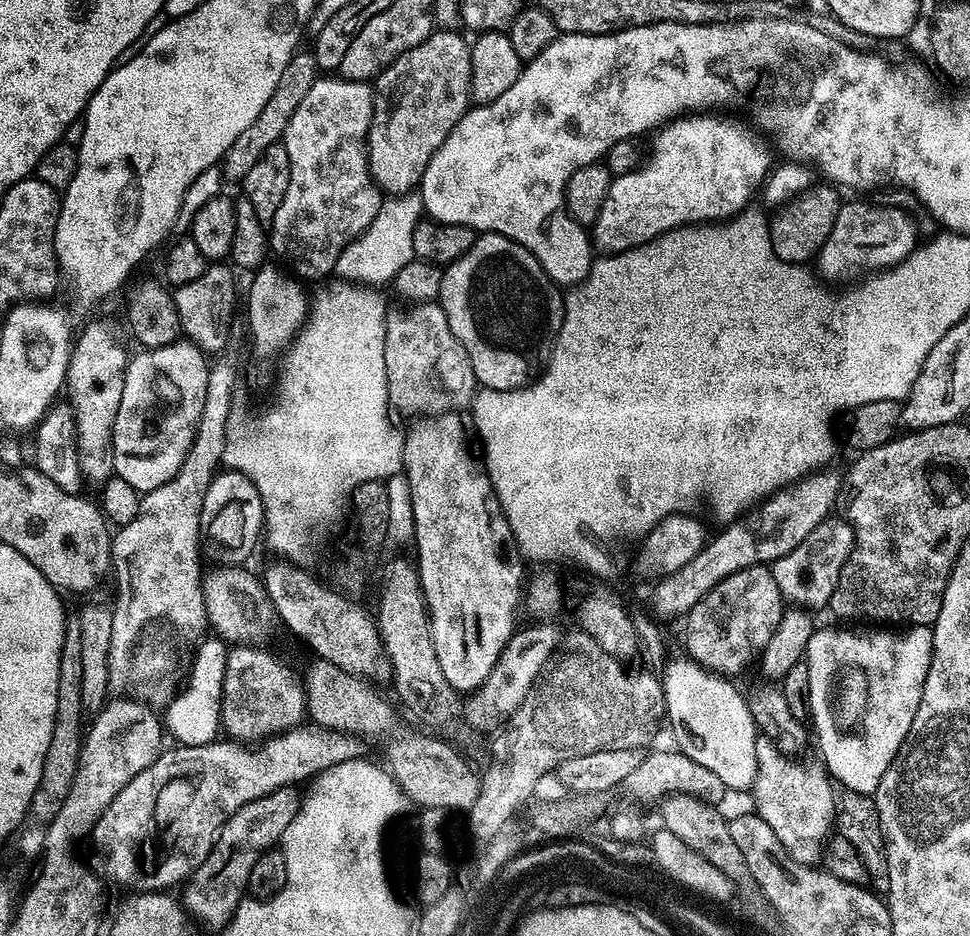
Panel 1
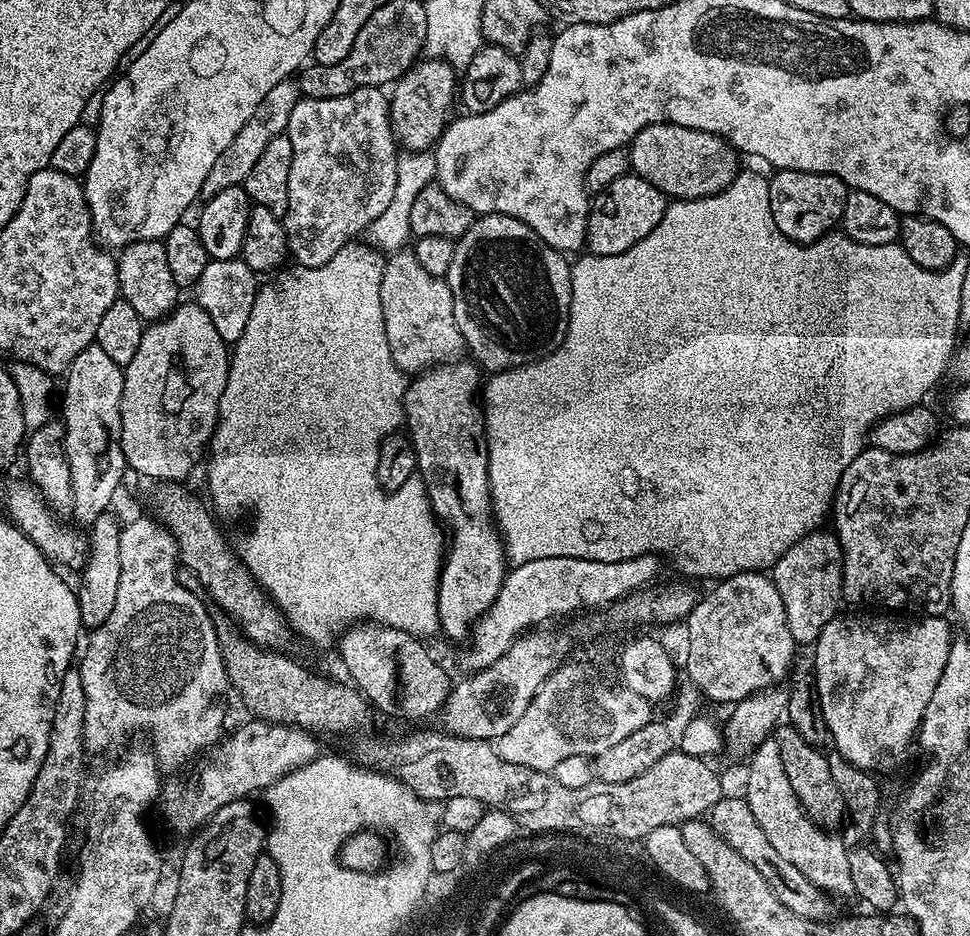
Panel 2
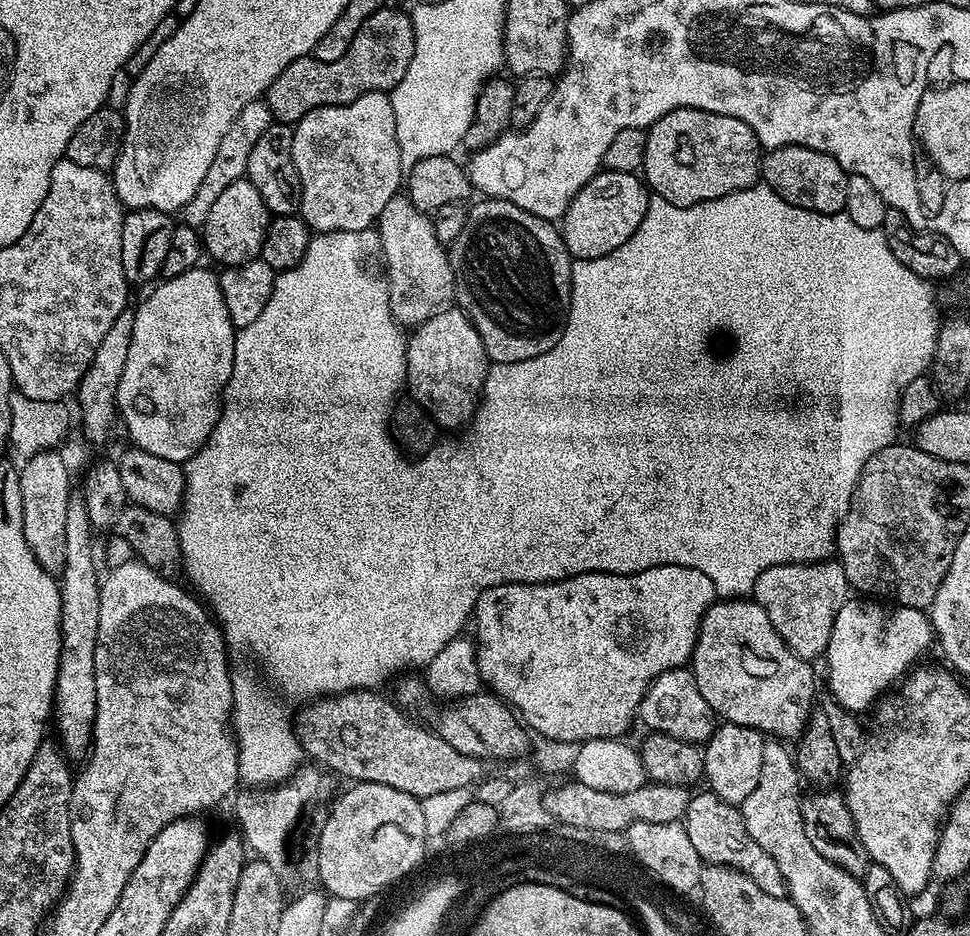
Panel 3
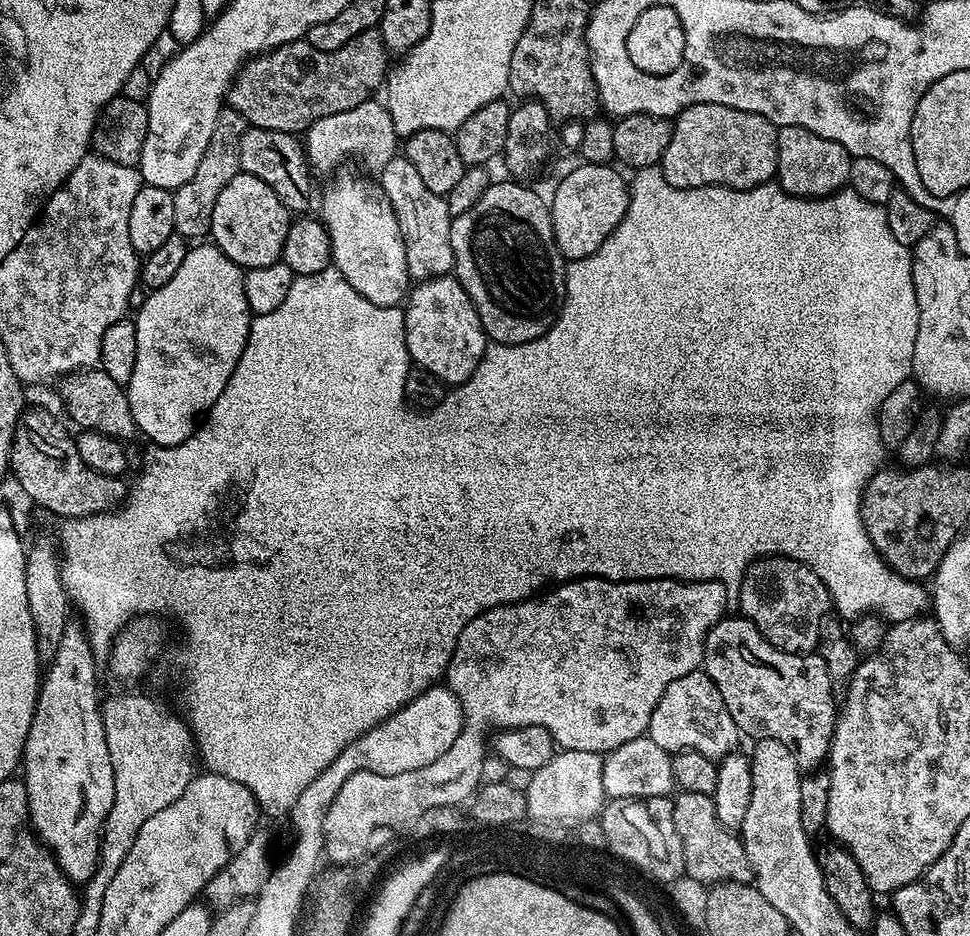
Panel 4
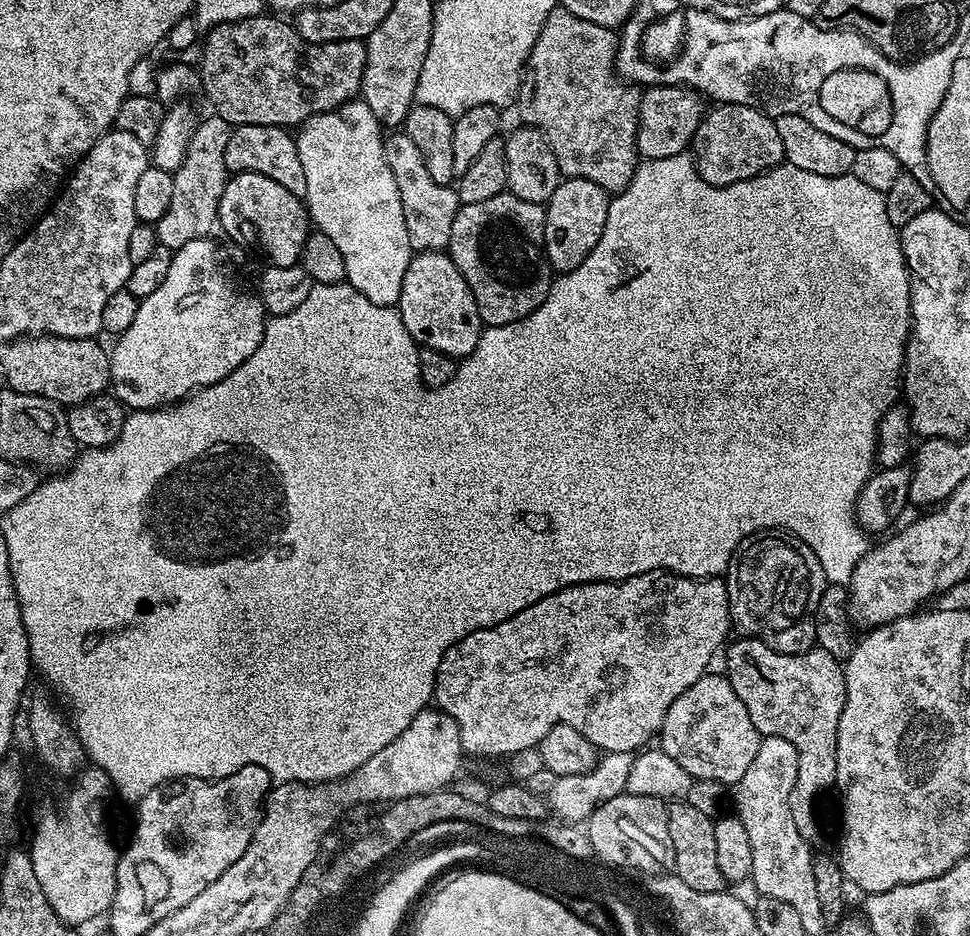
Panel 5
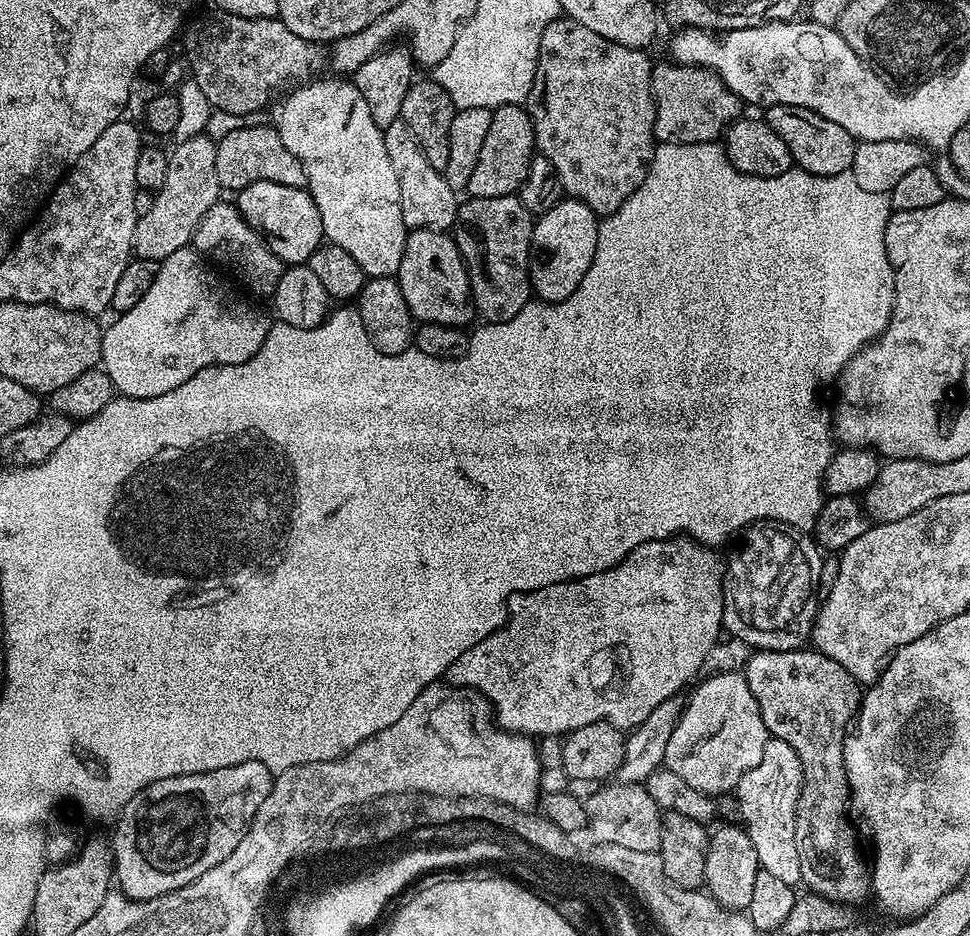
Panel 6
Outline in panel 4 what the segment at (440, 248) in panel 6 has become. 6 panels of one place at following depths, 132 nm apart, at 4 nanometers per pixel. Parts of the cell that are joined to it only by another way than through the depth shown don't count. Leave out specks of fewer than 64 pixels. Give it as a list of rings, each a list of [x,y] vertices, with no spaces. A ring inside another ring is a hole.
[[[455,275],[419,281],[402,308],[409,361],[434,374],[446,386],[465,384],[474,374],[490,341],[478,318],[478,310]]]

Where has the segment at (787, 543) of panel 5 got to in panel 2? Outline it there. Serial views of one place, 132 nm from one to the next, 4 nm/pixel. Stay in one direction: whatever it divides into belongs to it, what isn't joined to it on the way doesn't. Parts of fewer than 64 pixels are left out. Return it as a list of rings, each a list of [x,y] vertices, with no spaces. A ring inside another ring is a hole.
[[[817,530],[806,534],[778,562],[772,565],[770,575],[778,594],[782,594],[782,606],[786,610],[786,622],[797,645],[815,645],[821,630],[841,611],[842,582],[844,581],[844,551],[835,531]]]

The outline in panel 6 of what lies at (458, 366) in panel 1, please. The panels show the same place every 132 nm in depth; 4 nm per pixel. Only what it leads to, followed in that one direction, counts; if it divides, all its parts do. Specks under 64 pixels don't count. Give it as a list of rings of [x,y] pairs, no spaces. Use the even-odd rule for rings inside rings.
[[[404,120],[394,121],[389,128],[383,129],[383,133],[390,163],[394,166],[395,177],[398,178],[402,220],[406,228],[451,229],[456,223],[458,193],[450,190],[443,171],[430,166],[426,154],[422,154],[422,146],[418,146],[414,134],[410,134]]]

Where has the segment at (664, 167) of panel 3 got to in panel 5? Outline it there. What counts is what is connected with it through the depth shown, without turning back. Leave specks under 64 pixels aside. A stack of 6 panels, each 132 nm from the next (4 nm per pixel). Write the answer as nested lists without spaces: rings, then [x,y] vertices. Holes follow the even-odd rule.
[[[719,103],[714,107],[700,120],[692,143],[694,163],[704,181],[719,188],[747,183],[783,163],[782,138],[773,117],[741,104]]]

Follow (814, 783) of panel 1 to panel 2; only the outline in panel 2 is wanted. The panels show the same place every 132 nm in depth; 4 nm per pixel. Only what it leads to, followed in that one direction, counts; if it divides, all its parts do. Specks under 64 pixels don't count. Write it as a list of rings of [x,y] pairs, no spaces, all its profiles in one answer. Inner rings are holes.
[[[769,738],[752,752],[748,764],[748,781],[744,784],[742,795],[754,813],[758,826],[762,826],[766,838],[786,862],[794,862],[814,886],[827,892],[833,898],[852,896],[855,893],[854,881],[850,878],[850,862],[847,861],[846,844],[829,834],[805,814],[803,806],[798,802],[794,789],[790,786],[790,778],[786,778],[786,769],[782,766],[782,753],[778,751],[778,742]]]

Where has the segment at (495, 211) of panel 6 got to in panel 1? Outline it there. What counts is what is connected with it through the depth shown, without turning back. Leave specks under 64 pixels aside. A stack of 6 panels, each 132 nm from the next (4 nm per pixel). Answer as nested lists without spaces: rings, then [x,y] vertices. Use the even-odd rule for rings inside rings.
[[[497,232],[477,235],[474,246],[443,269],[438,303],[474,366],[477,385],[490,390],[524,388],[539,377],[552,356],[565,314],[561,289],[544,273],[538,258],[526,246]]]

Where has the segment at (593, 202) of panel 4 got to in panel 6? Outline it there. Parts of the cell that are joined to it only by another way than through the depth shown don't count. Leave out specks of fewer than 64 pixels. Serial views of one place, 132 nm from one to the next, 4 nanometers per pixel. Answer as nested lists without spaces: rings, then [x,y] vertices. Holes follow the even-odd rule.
[[[561,198],[550,210],[539,213],[532,226],[532,249],[528,255],[528,273],[532,291],[542,300],[565,300],[578,290],[578,282],[590,270],[598,246],[600,220],[586,202]]]

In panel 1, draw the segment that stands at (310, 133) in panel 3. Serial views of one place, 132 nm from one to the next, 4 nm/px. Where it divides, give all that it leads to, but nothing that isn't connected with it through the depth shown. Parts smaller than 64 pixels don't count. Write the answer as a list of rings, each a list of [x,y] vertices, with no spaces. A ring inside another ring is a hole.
[[[318,78],[314,86],[310,86],[306,98],[298,102],[298,110],[290,117],[282,141],[286,154],[290,154],[290,186],[286,186],[286,198],[282,198],[282,206],[278,206],[278,214],[274,214],[270,225],[270,248],[282,259],[297,264],[294,272],[300,278],[331,277],[336,270],[338,254],[374,222],[374,214],[378,214],[382,203],[382,193],[368,173],[366,151],[368,127],[372,121],[373,85],[363,80],[335,79]]]

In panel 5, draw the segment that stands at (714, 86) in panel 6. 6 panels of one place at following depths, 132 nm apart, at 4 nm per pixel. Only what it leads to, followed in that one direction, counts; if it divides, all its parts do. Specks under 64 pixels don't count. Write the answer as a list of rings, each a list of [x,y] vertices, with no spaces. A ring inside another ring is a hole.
[[[653,84],[640,94],[636,150],[644,160],[670,158],[693,143],[695,131],[706,113],[705,97],[683,84]]]

